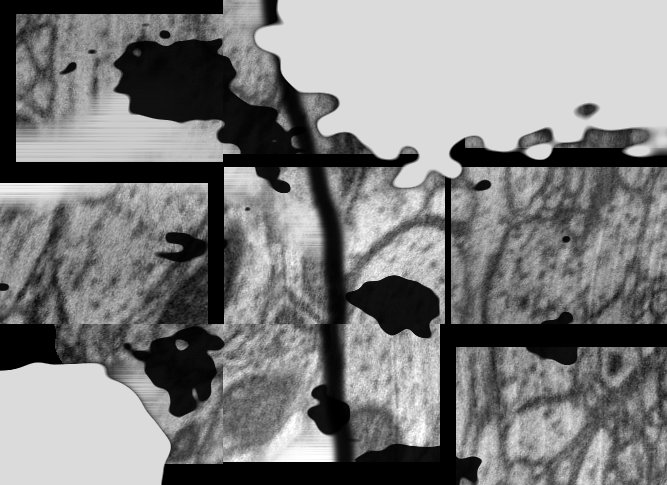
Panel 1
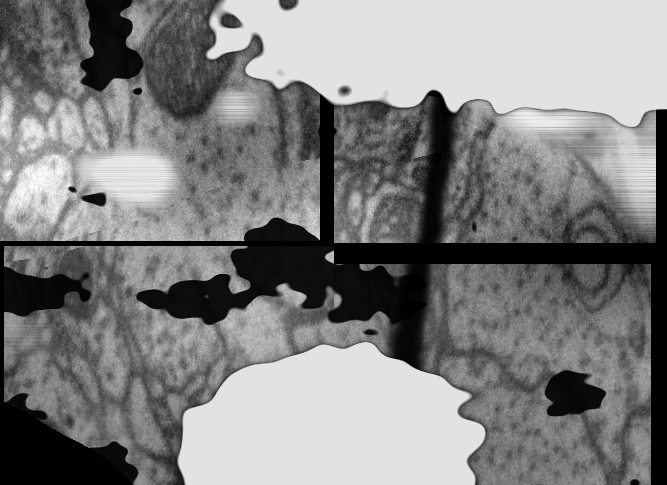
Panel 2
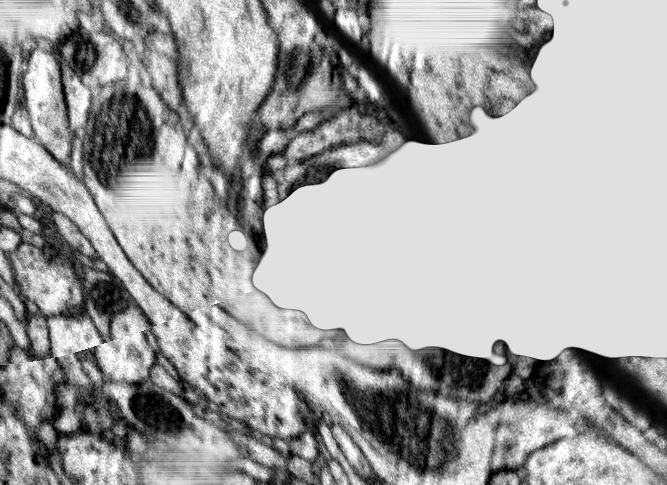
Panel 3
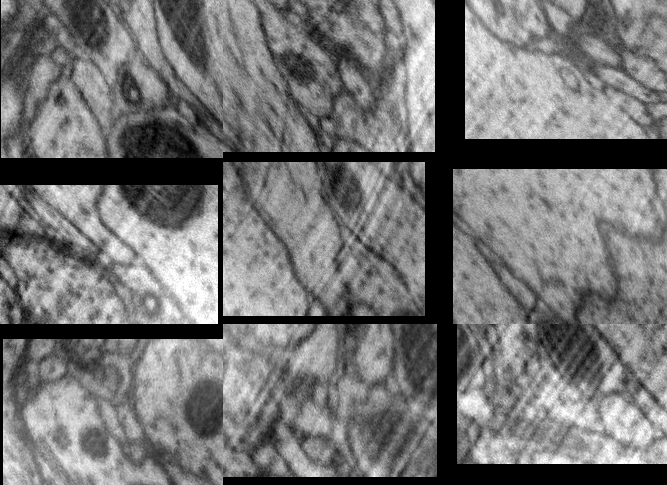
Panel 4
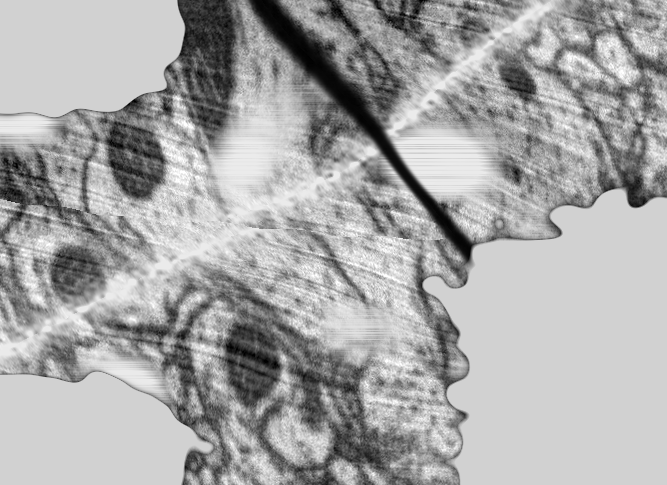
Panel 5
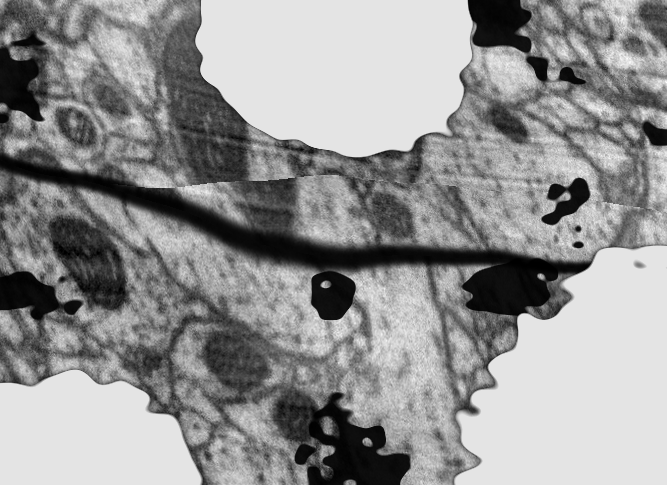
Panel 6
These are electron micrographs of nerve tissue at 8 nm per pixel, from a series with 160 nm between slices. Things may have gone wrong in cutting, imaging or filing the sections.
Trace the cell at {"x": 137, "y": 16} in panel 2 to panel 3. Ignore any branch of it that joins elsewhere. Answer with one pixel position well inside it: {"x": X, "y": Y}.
{"x": 79, "y": 97}

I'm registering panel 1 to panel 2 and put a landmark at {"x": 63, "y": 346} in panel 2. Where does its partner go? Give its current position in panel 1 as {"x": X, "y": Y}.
{"x": 638, "y": 276}

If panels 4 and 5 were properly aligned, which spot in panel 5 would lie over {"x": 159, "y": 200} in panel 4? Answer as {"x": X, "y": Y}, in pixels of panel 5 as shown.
{"x": 130, "y": 165}

